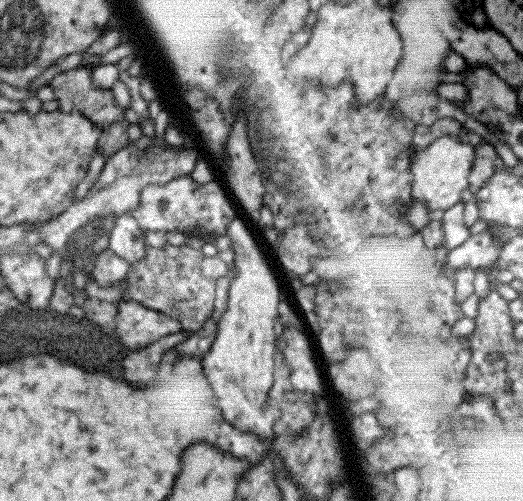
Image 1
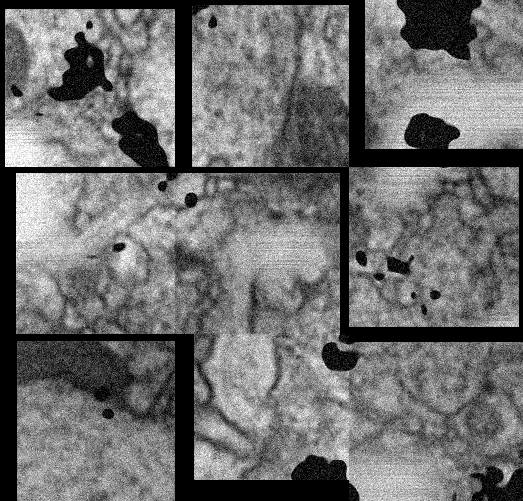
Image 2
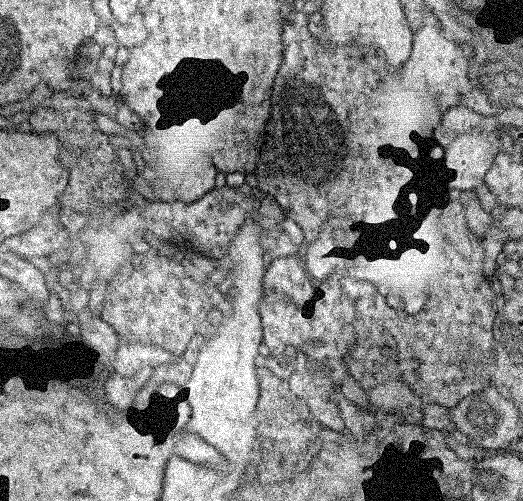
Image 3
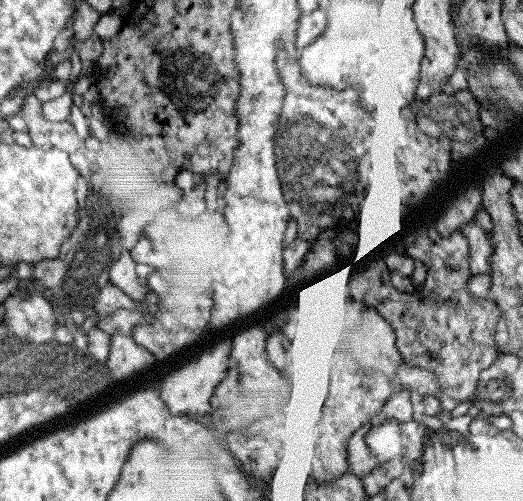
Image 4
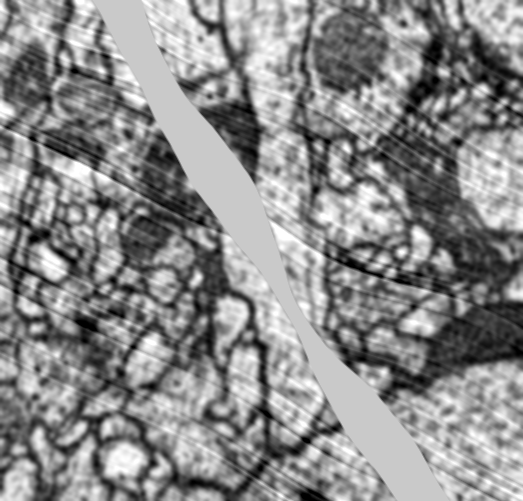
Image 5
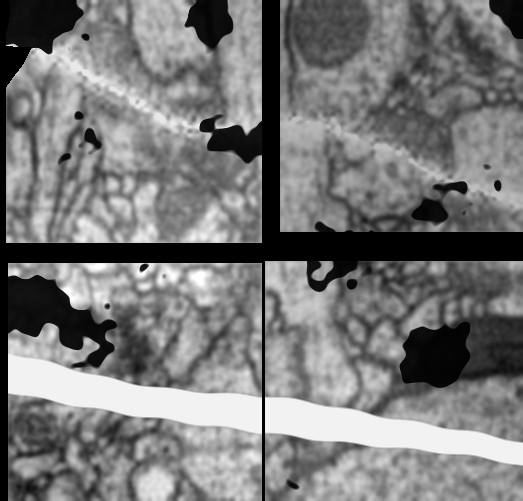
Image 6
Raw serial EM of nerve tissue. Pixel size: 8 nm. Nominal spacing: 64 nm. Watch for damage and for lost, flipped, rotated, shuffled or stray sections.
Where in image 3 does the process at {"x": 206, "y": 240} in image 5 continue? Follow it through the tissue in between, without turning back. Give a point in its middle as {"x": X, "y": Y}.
{"x": 275, "y": 244}

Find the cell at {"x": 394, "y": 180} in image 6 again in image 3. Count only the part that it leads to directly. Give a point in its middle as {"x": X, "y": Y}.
{"x": 206, "y": 227}

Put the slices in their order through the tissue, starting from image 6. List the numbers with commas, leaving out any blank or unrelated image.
6, 5, 4, 1, 2, 3

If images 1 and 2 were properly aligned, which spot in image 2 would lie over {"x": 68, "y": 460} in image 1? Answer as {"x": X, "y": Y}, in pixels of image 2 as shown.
{"x": 76, "y": 484}

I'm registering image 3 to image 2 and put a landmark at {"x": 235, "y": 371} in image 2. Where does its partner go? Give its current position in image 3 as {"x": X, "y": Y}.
{"x": 216, "y": 392}

